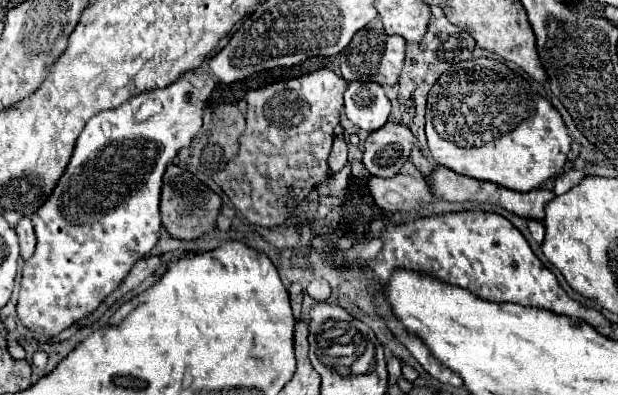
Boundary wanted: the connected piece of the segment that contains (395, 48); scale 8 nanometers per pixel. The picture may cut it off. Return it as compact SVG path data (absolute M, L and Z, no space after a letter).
M379 18L369 22L363 30L359 30L349 46L343 50L339 56L341 60L341 76L349 82L353 80L367 80L367 82L377 82L381 86L385 84L395 84L401 68L403 68L403 58L405 58L405 40L399 36L389 36L383 30L383 24Z

